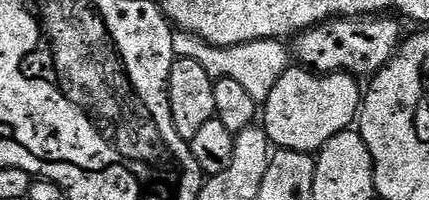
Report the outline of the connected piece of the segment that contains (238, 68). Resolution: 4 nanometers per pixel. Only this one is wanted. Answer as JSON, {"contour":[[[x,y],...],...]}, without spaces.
{"contour":[[[176,31],[173,38],[173,50],[182,59],[200,64],[205,69],[205,74],[209,74],[214,81],[233,78],[233,82],[240,83],[257,102],[265,102],[269,94],[273,94],[281,74],[285,74],[288,68],[292,67],[293,56],[288,45],[287,48],[285,45],[283,40],[258,40],[241,46],[222,48],[180,31]]]}

